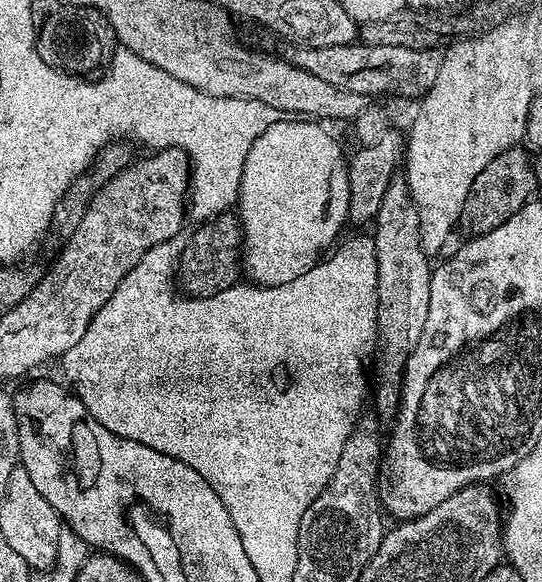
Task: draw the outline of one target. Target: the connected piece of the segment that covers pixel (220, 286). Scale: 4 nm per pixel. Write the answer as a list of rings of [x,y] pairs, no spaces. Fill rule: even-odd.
[[[234,212],[218,213],[198,226],[199,230],[179,250],[177,285],[180,290],[193,291],[197,297],[212,297],[232,289],[241,277],[243,230]]]

